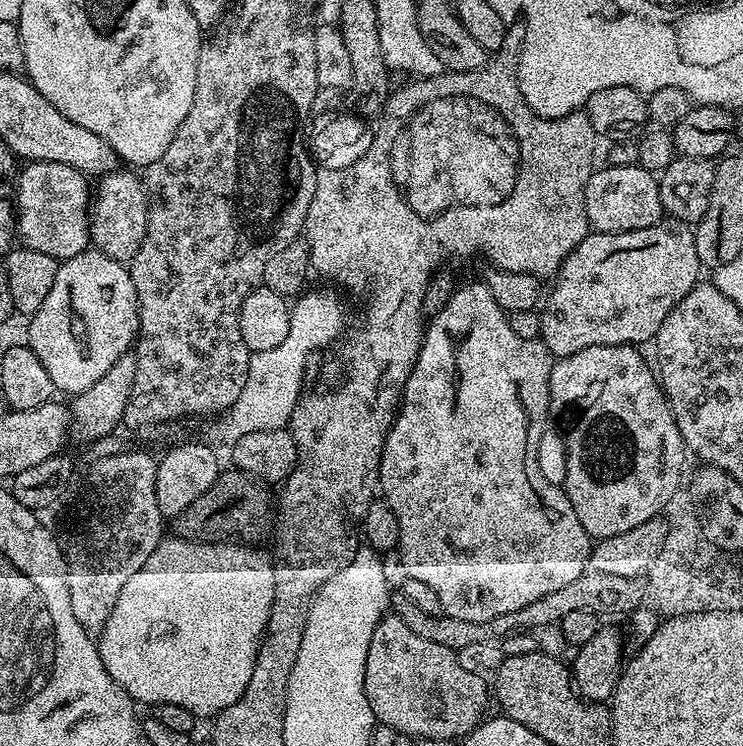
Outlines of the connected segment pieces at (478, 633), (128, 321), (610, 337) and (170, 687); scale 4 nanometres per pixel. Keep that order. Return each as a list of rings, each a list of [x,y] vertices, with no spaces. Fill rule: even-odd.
[[[589,571],[587,574],[579,576],[574,582],[570,582],[566,586],[562,586],[562,590],[554,590],[554,594],[546,594],[538,602],[530,602],[530,606],[522,606],[522,610],[511,612],[505,616],[494,618],[490,622],[466,622],[462,618],[450,618],[449,616],[431,616],[426,614],[426,610],[421,610],[418,606],[414,606],[414,602],[410,602],[410,598],[406,598],[403,594],[396,594],[391,597],[390,604],[394,609],[395,615],[402,618],[402,622],[406,622],[406,626],[410,626],[410,630],[414,630],[414,634],[419,634],[421,638],[426,638],[430,642],[438,642],[438,646],[446,646],[453,650],[461,650],[460,648],[472,648],[475,644],[488,644],[491,640],[500,640],[503,636],[511,634],[515,628],[533,628],[539,630],[548,624],[559,624],[562,618],[566,618],[566,614],[570,614],[570,610],[582,610],[583,608],[591,608],[593,610],[601,610],[605,608],[608,612],[628,612],[635,613],[640,608],[636,600],[632,600],[632,596],[636,596],[636,588],[632,588],[632,584],[628,584],[631,578],[620,578],[618,574],[602,574],[601,572]]]
[[[95,250],[61,260],[46,302],[29,320],[26,343],[38,354],[38,362],[46,366],[53,389],[57,393],[88,392],[137,339],[140,307],[136,305],[131,271],[121,261]]]
[[[671,218],[661,219],[660,223],[643,228],[642,230],[630,230],[629,232],[598,232],[589,231],[588,236],[582,242],[578,242],[578,246],[574,246],[574,250],[562,262],[560,271],[554,277],[556,289],[552,293],[547,293],[546,303],[540,312],[540,338],[542,343],[548,347],[548,351],[553,357],[563,358],[565,356],[573,356],[578,354],[578,350],[586,350],[590,346],[610,346],[615,344],[630,344],[633,346],[644,346],[644,343],[655,341],[656,332],[662,326],[662,322],[666,322],[666,314],[670,314],[670,310],[674,310],[674,306],[678,306],[678,302],[682,302],[682,298],[686,298],[686,294],[690,294],[690,290],[701,279],[702,265],[698,258],[698,250],[696,249],[696,233],[687,224],[681,224],[680,221]]]
[[[165,538],[160,545],[146,558],[142,570],[130,577],[130,582],[122,586],[122,594],[118,594],[118,602],[114,604],[114,610],[106,622],[106,626],[98,633],[98,651],[103,668],[108,671],[108,676],[117,689],[123,692],[125,697],[133,701],[155,706],[158,704],[173,704],[174,706],[186,706],[186,710],[193,712],[196,717],[214,718],[226,706],[234,706],[238,698],[246,690],[250,682],[250,674],[254,674],[254,662],[260,649],[260,642],[264,638],[264,632],[268,629],[268,619],[272,613],[274,602],[274,564],[260,552],[255,552],[255,547],[241,546],[236,542],[222,544],[198,544],[195,540],[182,540],[179,538]]]

